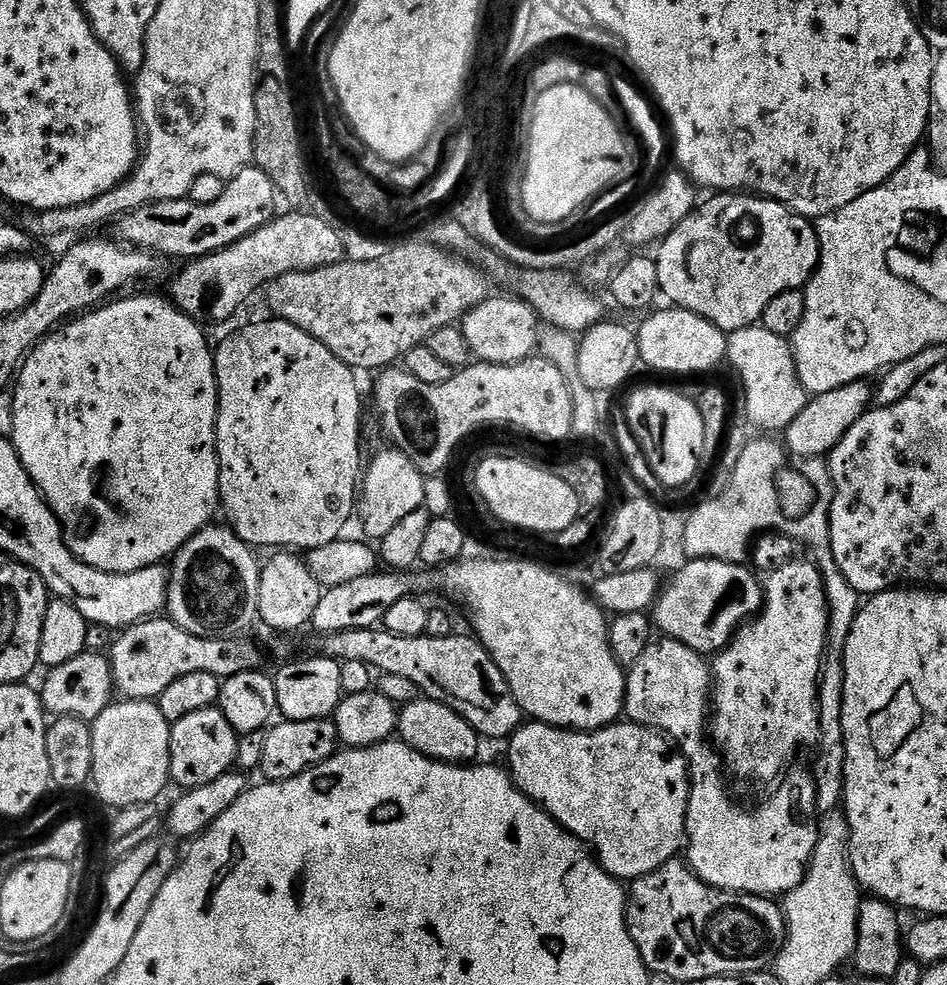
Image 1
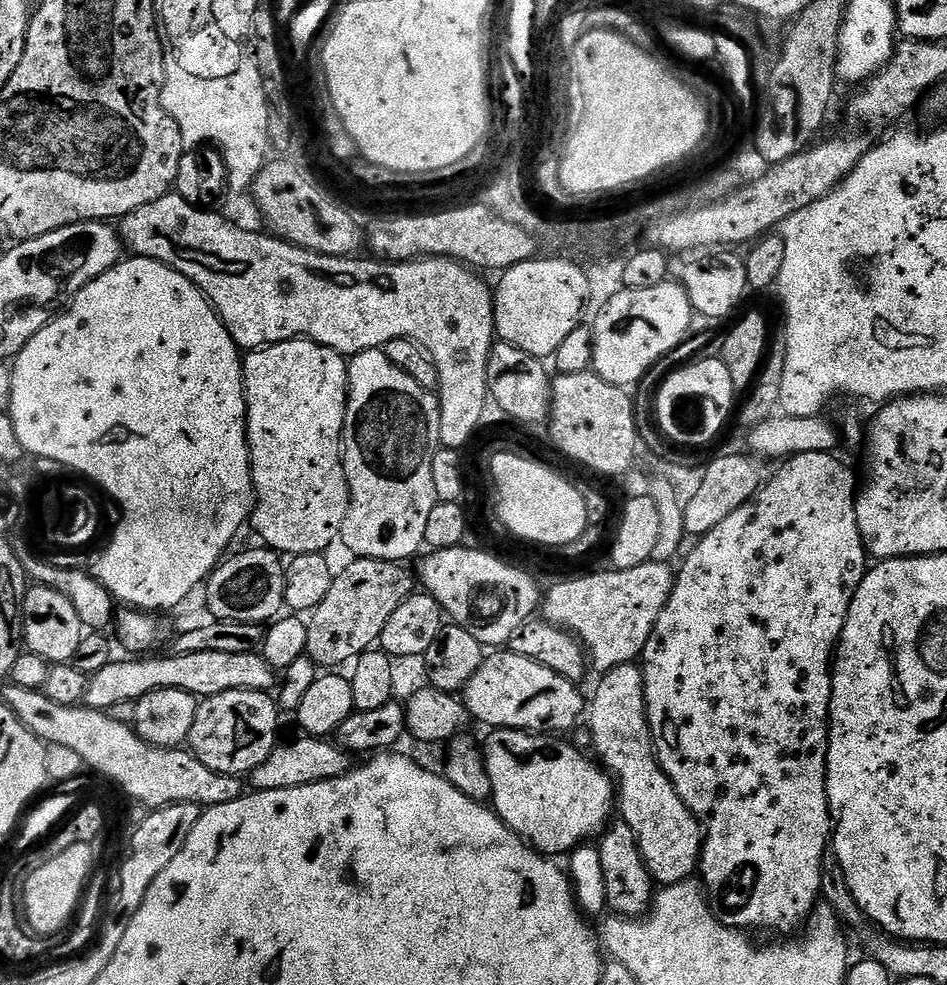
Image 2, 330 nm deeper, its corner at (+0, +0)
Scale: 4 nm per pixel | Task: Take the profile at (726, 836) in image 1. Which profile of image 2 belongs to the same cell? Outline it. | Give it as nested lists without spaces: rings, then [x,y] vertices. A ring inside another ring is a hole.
[[[639,663],[623,664],[611,668],[599,677],[596,693],[590,696],[586,708],[586,727],[592,732],[594,756],[609,773],[618,793],[618,812],[623,823],[634,830],[644,865],[657,885],[667,886],[683,880],[691,880],[697,875],[700,866],[700,852],[704,849],[704,830],[695,814],[678,798],[672,789],[670,778],[656,761],[656,747],[652,744],[652,731],[648,725],[646,694],[644,693],[644,673]]]

